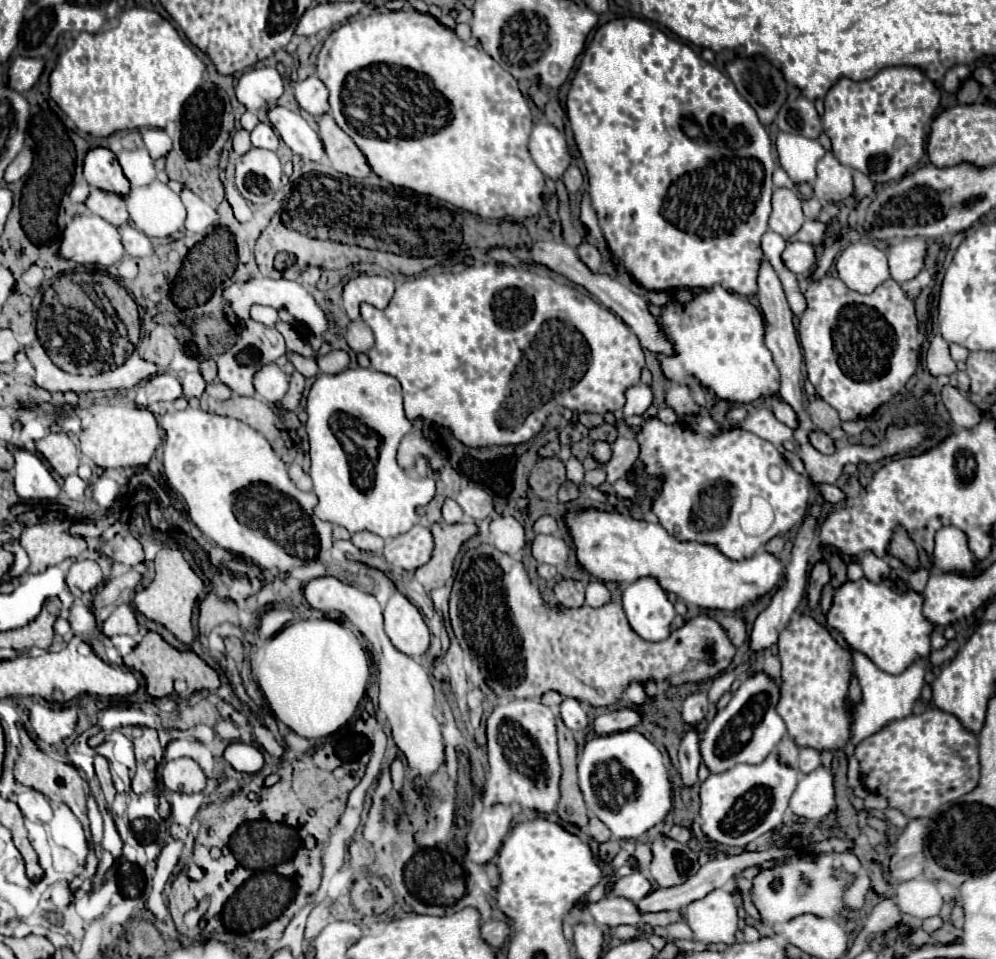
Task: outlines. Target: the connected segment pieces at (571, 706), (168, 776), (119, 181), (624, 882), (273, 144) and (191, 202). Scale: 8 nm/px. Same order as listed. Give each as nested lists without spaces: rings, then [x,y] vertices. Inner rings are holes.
[[[564,698],[562,700],[560,716],[572,732],[582,732],[590,724],[590,718],[588,718],[588,712],[586,712],[584,704],[580,704],[580,700],[576,700],[576,698]]]
[[[178,758],[166,762],[162,772],[162,782],[172,792],[200,792],[206,786],[206,776],[202,768],[190,758]]]
[[[98,146],[86,152],[84,160],[84,178],[90,186],[116,192],[116,194],[128,194],[130,182],[124,176],[116,156],[112,150]]]
[[[634,870],[630,876],[618,878],[618,882],[614,884],[616,896],[622,896],[622,898],[628,898],[628,900],[634,900],[634,902],[642,900],[650,892],[652,892],[652,884],[640,870]]]
[[[258,124],[258,126],[250,132],[250,136],[252,136],[252,146],[256,146],[256,148],[266,148],[266,150],[272,150],[272,152],[278,150],[280,138],[276,136],[276,132],[274,132],[272,126],[268,126],[268,124]]]
[[[184,188],[180,194],[186,210],[188,210],[188,218],[186,218],[186,230],[190,232],[198,232],[198,234],[206,234],[212,226],[218,224],[218,212],[206,204],[204,200],[200,200],[192,190]]]

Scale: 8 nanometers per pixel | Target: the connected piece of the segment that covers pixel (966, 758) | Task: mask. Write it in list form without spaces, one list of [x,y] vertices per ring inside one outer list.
[[[928,708],[922,714],[912,714],[902,720],[894,720],[878,734],[862,740],[854,750],[860,768],[862,768],[862,784],[868,792],[876,792],[888,798],[892,808],[902,810],[908,818],[920,818],[934,814],[940,806],[954,802],[976,788],[974,782],[974,762],[978,762],[978,742],[976,736],[958,722],[956,716],[940,712],[938,708]]]

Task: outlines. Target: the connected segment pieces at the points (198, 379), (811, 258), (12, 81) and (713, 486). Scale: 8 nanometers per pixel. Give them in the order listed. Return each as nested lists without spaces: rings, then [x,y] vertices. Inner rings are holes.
[[[192,372],[192,374],[186,374],[184,380],[182,380],[182,388],[184,388],[184,396],[190,398],[190,396],[196,396],[200,398],[204,388],[206,388],[206,382],[202,378],[200,372]]]
[[[790,242],[782,254],[782,260],[786,268],[790,268],[794,274],[808,272],[816,262],[816,248],[818,244],[806,244],[806,242]]]
[[[16,56],[10,70],[8,70],[8,86],[18,92],[26,92],[36,84],[36,80],[40,78],[42,72],[44,72],[42,58]]]
[[[704,414],[694,430],[680,424],[666,426],[658,418],[646,420],[636,440],[640,442],[640,460],[646,464],[646,472],[650,476],[664,476],[652,512],[678,540],[712,544],[728,558],[744,560],[776,534],[788,532],[808,510],[810,482],[806,476],[796,474],[768,440],[752,432],[732,430],[728,424],[718,424],[710,414]],[[772,466],[782,470],[778,482],[768,476]],[[752,496],[766,498],[774,508],[774,524],[762,536],[748,536],[738,526],[738,516],[748,510]]]

